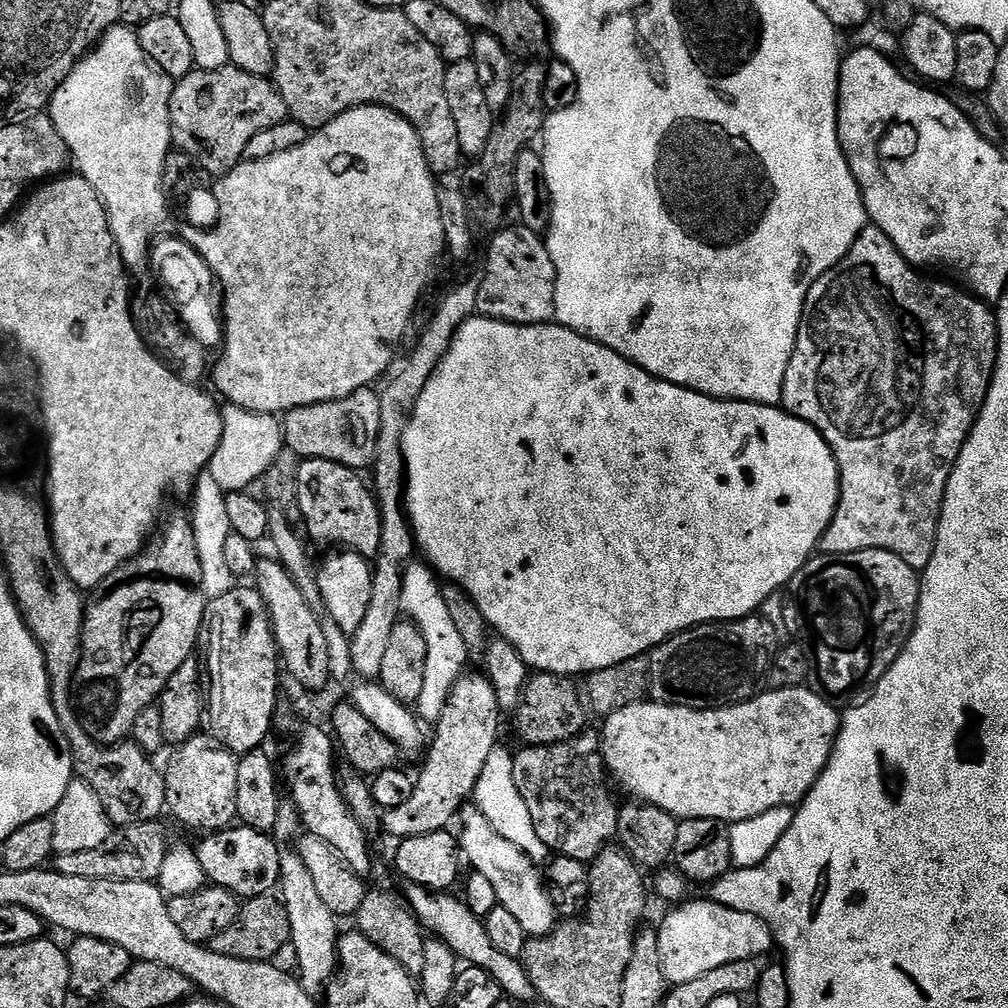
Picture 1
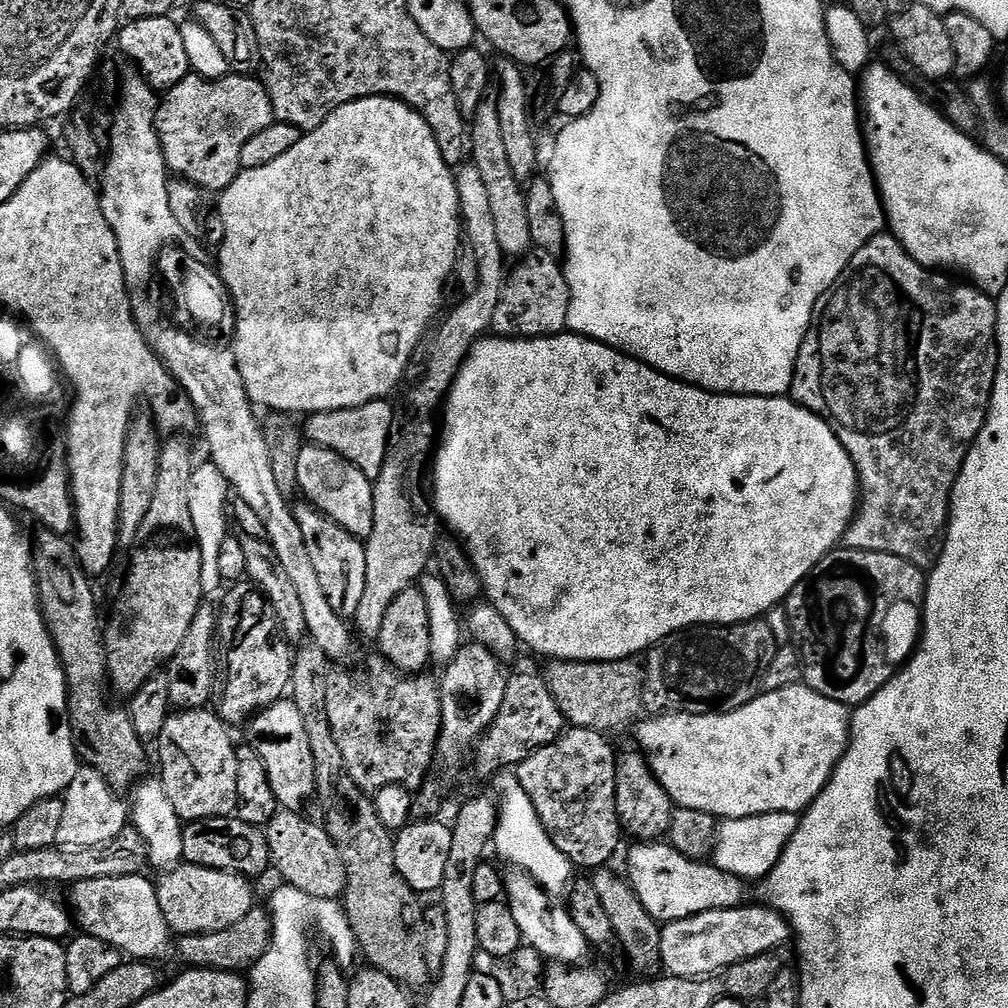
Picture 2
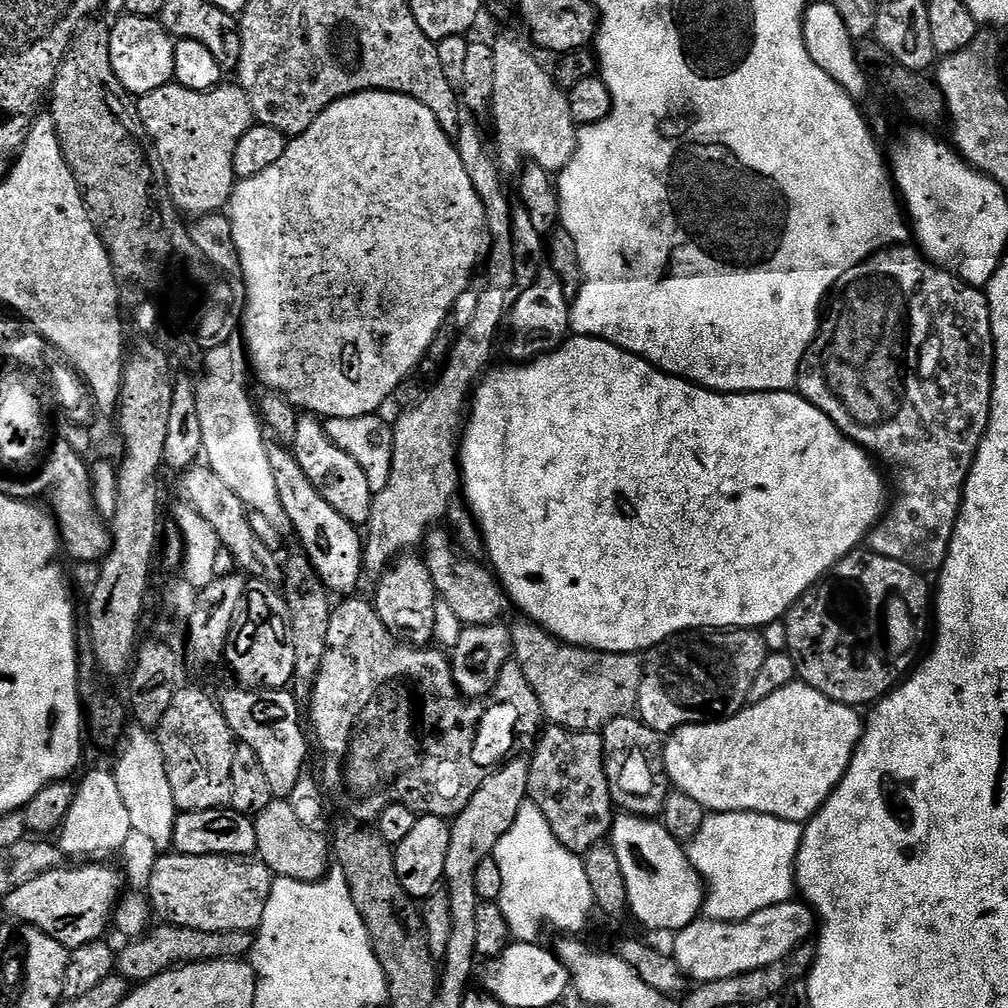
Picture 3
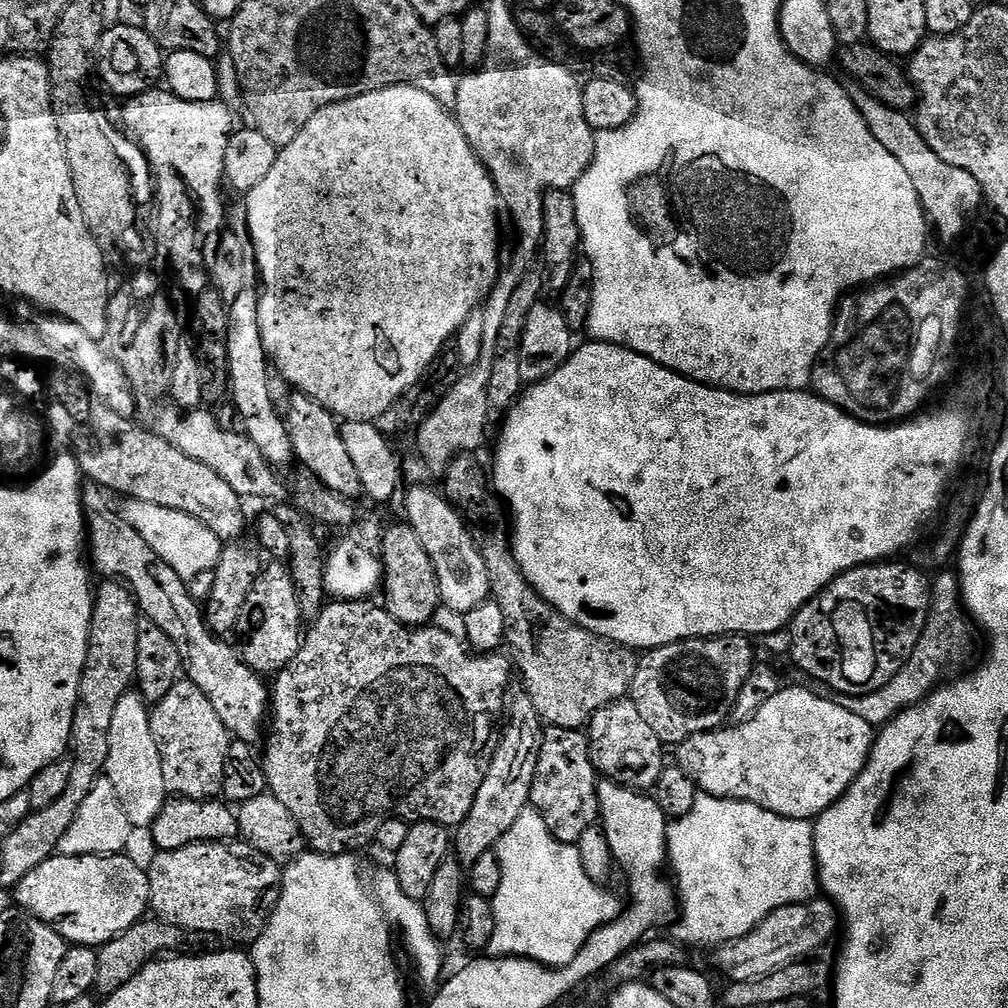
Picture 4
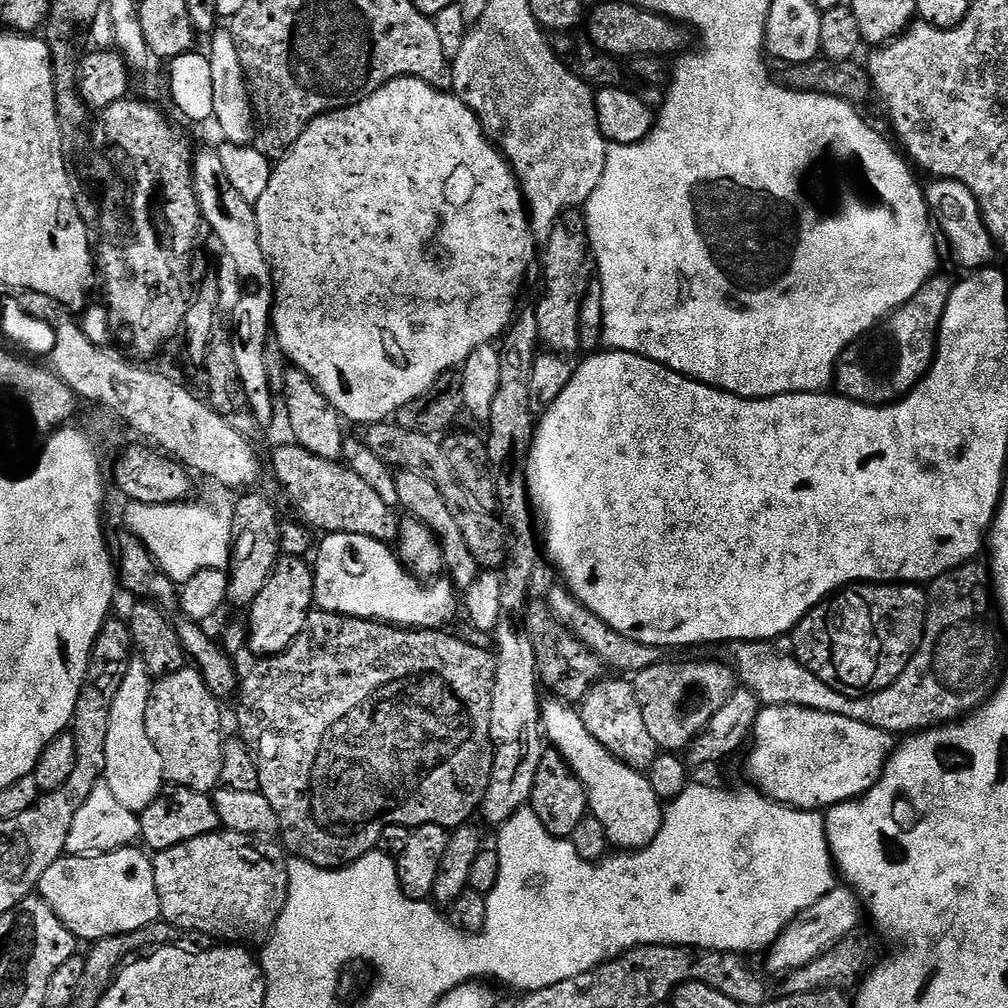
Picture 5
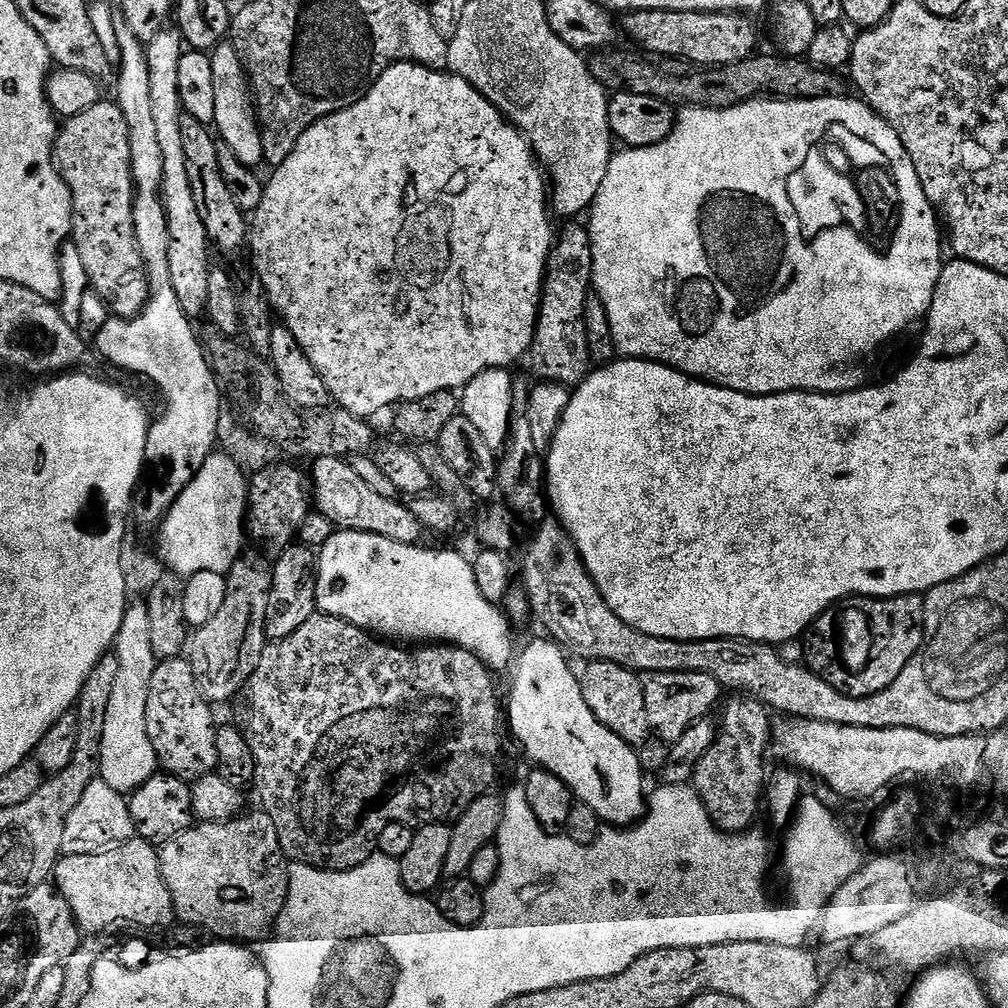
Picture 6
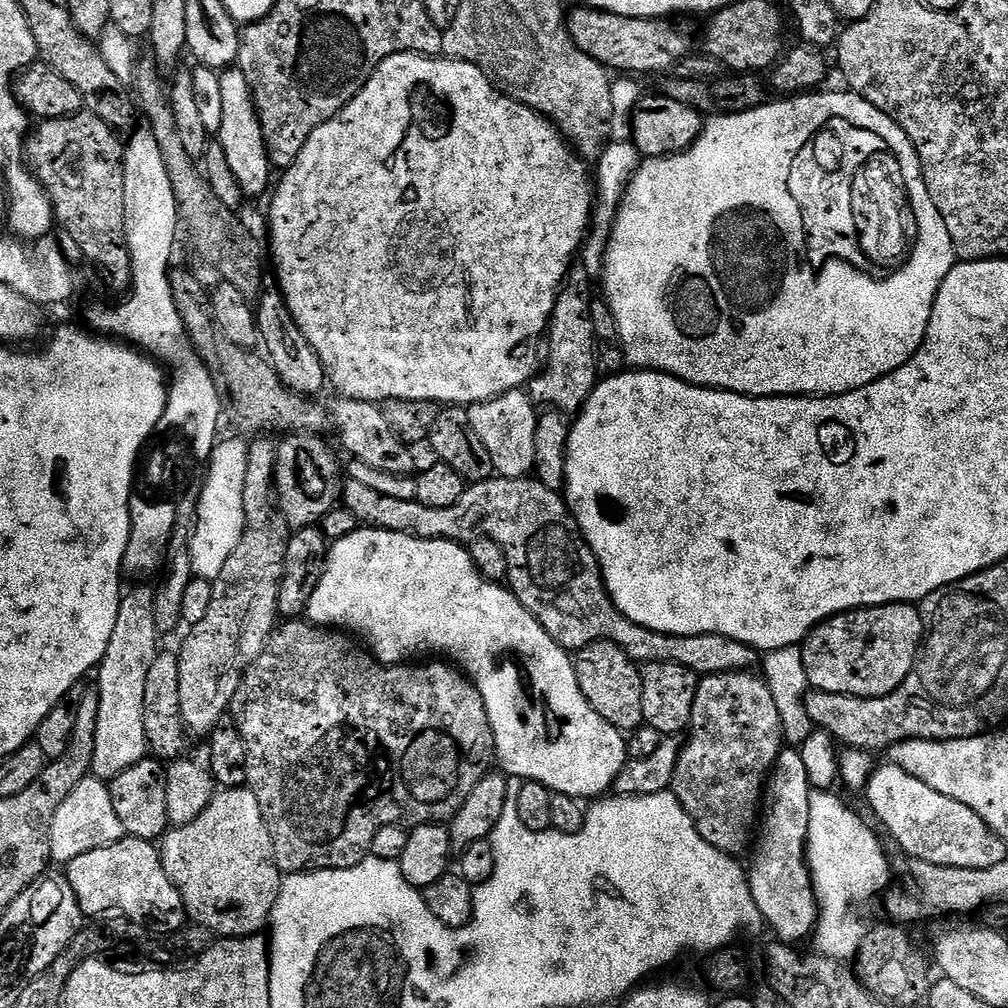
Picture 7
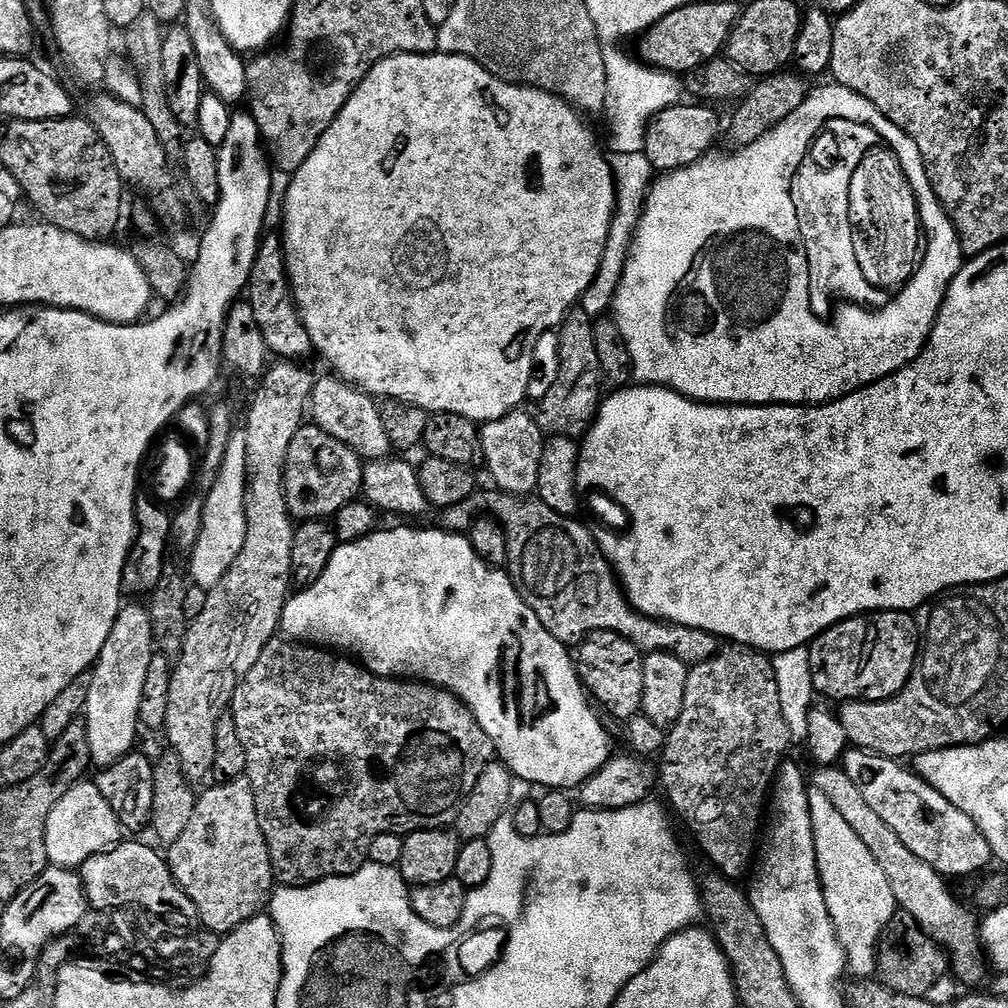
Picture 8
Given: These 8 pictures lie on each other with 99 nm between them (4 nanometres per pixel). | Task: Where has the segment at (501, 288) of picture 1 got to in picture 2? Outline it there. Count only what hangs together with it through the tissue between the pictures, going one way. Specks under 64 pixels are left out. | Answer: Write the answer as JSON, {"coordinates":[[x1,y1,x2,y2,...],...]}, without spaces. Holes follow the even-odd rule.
{"coordinates":[[532,250,513,264,494,310,491,331,498,336,522,340,561,335,568,327,569,302,568,283,561,261,545,252]]}

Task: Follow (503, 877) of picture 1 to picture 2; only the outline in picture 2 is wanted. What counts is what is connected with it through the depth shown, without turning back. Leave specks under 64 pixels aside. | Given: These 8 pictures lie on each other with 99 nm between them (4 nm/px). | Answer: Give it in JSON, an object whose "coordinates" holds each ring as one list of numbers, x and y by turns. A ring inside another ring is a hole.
{"coordinates":[[508,870,503,873,504,896,522,930,522,938,527,947,533,948,545,961,558,964,580,966,590,953,588,939,574,926,567,907,563,903,555,904,553,897,545,892,533,876,519,870]]}

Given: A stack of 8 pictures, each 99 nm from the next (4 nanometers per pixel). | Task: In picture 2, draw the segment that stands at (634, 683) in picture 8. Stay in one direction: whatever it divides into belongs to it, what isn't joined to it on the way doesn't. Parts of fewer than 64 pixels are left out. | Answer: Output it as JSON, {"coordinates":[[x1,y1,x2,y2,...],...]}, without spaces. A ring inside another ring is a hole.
{"coordinates":[[639,750,621,751,616,757,616,809,625,837,633,836,636,842,660,842,667,837,674,805]]}

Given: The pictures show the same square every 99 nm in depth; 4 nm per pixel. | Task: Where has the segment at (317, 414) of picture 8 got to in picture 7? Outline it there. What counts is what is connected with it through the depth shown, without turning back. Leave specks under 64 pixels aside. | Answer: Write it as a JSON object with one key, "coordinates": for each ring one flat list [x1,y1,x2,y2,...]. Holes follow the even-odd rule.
{"coordinates":[[336,398,330,404,330,424,340,435,340,444,349,453,351,459,366,462,366,466,374,466,374,470,389,472,395,476,412,476,417,471,416,460,412,457,413,449,404,444,390,430,384,417,383,407,371,400,346,400]]}

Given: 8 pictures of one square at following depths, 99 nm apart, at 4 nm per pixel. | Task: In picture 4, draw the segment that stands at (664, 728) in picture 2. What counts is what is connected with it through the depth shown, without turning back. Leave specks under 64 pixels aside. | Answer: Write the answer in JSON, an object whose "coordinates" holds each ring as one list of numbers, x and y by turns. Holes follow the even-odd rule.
{"coordinates":[[784,686,750,722,703,732,684,741,678,748,678,766,701,793,723,800,745,800,786,818,815,821,835,800,841,800,858,774,862,774,872,752,873,739,873,725,858,718,858,714,850,714,835,699,827,700,806,688]]}

